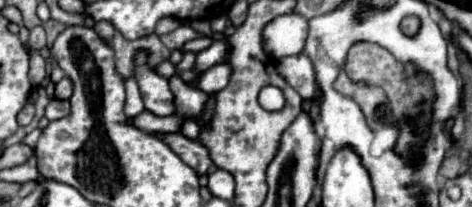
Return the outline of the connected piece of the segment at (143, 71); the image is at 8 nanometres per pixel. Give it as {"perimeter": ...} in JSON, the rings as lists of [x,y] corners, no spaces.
{"perimeter":[[[140,53],[136,57],[136,81],[140,85],[140,93],[142,93],[142,99],[144,99],[144,105],[148,111],[160,113],[160,115],[176,113],[174,93],[168,85],[168,79],[160,77],[158,73],[148,69],[144,53]]]}

